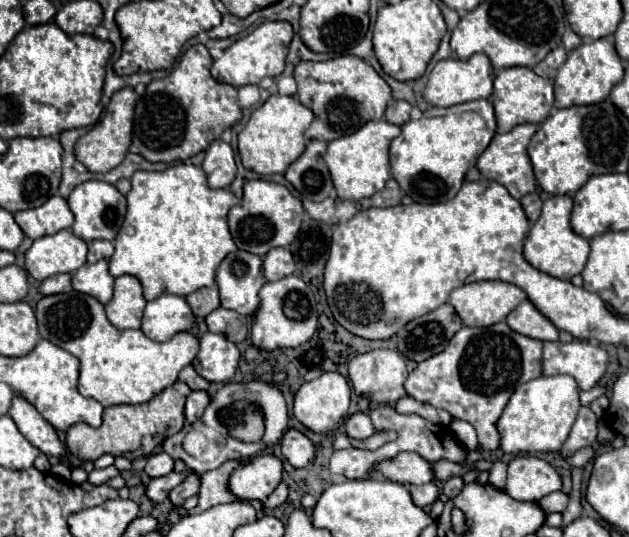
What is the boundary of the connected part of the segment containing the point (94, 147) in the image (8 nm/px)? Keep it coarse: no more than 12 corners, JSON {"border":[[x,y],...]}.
{"border":[[114,92],[104,118],[76,142],[90,172],[128,154],[138,94]]}

